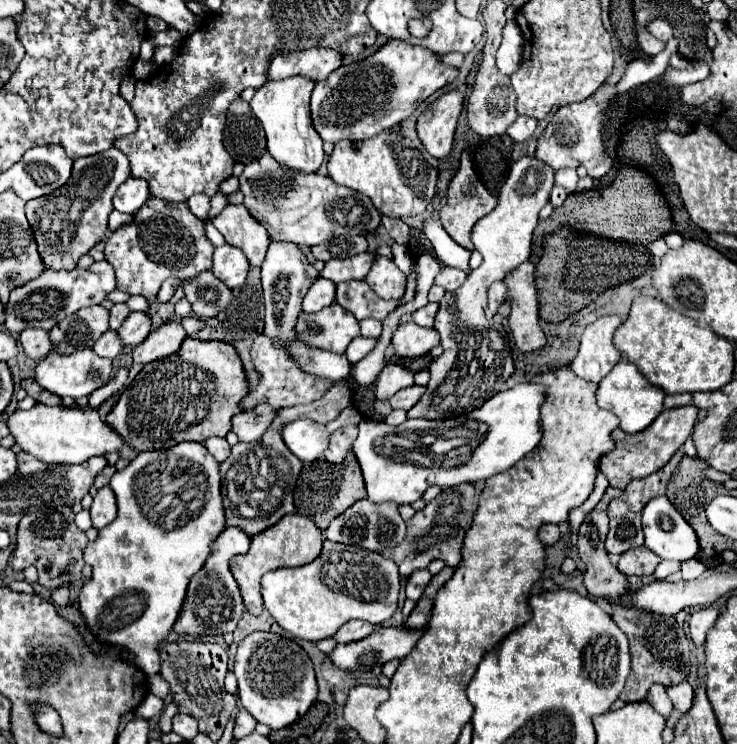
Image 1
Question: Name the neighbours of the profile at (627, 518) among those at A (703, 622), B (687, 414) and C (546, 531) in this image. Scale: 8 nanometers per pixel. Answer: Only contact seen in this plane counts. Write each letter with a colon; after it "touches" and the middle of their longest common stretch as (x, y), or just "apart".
A: apart
B: touches (653, 472)
C: apart

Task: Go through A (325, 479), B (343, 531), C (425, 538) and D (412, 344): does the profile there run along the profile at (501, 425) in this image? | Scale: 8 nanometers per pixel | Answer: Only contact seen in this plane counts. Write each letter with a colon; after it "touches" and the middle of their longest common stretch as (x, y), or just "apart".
A: touches (361, 472)
B: touches (382, 501)
C: touches (457, 484)
D: apart

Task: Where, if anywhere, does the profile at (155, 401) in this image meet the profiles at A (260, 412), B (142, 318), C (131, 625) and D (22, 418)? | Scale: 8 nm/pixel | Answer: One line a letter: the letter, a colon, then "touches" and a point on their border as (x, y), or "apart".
A: touches (231, 419)
B: apart
C: touches (173, 446)
D: touches (114, 430)

